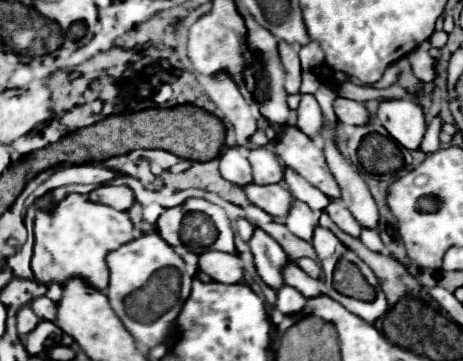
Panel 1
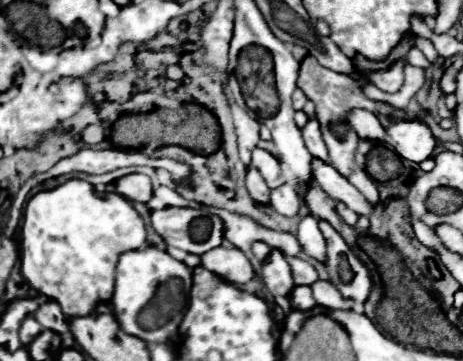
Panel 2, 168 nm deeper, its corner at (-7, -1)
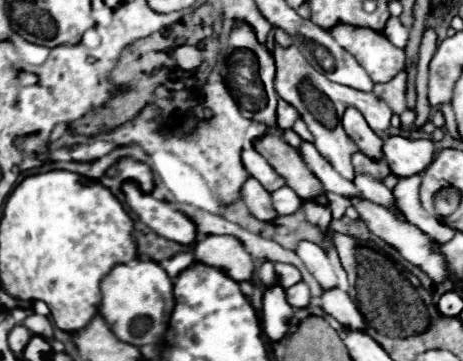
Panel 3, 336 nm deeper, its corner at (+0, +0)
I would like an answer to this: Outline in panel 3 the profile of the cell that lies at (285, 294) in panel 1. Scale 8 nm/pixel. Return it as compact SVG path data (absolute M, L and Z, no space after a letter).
M303 281L293 285L293 287L289 287L285 293L287 293L287 301L289 301L289 305L293 309L303 309L303 307L309 305L311 295L309 295L309 287Z

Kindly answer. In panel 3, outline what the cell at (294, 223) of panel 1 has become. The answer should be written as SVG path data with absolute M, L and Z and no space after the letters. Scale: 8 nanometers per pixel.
M299 241L295 253L299 255L299 259L305 263L305 267L313 273L313 277L321 283L323 289L331 289L337 287L337 275L335 269L327 257L327 253L313 241Z

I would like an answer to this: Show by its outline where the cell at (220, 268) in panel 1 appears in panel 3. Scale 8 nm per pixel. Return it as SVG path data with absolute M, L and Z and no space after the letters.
M209 235L193 247L195 261L225 271L235 281L249 281L253 261L245 247L231 235Z

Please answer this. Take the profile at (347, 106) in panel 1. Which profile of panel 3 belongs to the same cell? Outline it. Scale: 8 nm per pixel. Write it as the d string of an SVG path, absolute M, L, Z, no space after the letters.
M349 107L345 111L341 123L345 127L345 133L355 141L355 145L361 149L361 153L365 153L371 159L381 159L383 157L383 151L381 151L383 139L367 125L365 117L357 109Z

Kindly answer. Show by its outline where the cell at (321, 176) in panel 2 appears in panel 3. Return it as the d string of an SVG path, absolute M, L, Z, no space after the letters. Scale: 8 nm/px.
M351 197L349 203L357 209L359 217L365 221L365 225L369 227L369 231L373 235L377 235L379 239L387 241L391 247L395 247L409 263L421 267L435 283L445 283L447 281L447 269L445 269L445 259L433 251L433 241L421 233L421 229L417 229L411 223L405 221L397 221L397 217L393 217L393 213L389 213L387 209L381 209L381 205L373 205L371 201L365 201L363 197Z

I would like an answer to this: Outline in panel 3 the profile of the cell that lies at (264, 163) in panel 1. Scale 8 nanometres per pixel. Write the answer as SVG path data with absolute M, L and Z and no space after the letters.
M245 149L241 157L243 157L243 165L249 171L249 175L255 177L267 191L275 191L285 185L285 179L277 175L275 169L267 163L267 159L261 153L257 153L255 149Z

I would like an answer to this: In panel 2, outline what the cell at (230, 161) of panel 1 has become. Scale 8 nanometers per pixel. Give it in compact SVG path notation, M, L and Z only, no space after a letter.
M250 168L248 174L246 174L246 188L252 196L254 202L258 204L268 204L268 194L270 194L270 188L266 186L262 174L256 170L256 168Z

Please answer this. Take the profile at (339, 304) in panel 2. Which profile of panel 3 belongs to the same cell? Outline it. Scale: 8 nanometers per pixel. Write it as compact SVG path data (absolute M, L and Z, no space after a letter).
M327 289L327 291L323 291L323 295L319 297L319 307L327 315L335 317L337 321L341 321L343 325L349 325L351 329L363 329L365 327L357 305L341 289Z

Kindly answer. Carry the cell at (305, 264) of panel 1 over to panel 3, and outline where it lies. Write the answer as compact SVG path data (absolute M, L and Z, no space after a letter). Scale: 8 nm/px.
M275 263L275 273L277 273L279 285L285 287L285 289L289 289L291 285L301 281L299 269L295 265L289 265L289 263Z

